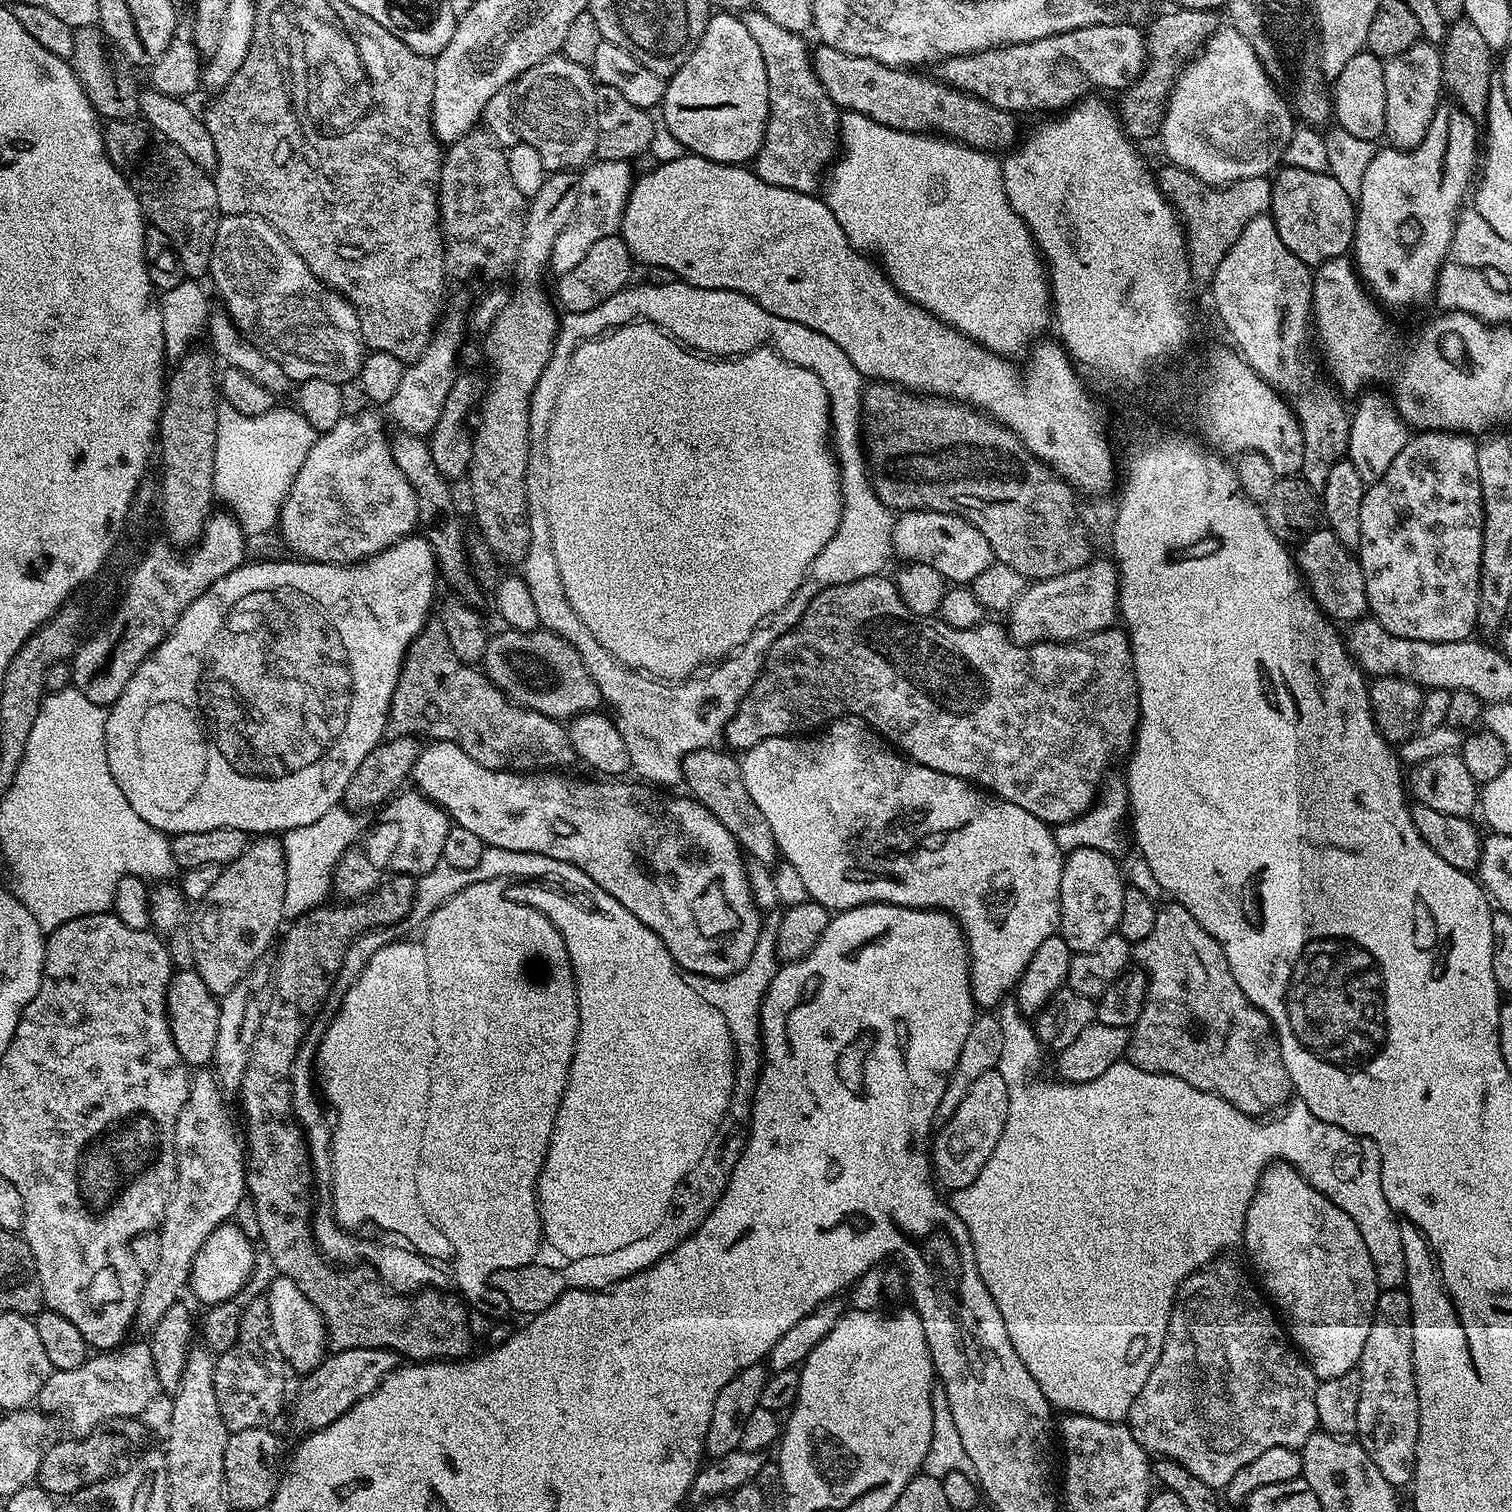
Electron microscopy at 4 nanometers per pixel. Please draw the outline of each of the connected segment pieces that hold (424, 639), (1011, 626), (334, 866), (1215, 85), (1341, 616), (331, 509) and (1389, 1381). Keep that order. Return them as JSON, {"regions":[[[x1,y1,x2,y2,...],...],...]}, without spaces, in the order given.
{"regions":[[[439,618,429,619,417,634,404,656,398,682,388,711,389,737,414,736,435,742,454,742,474,762,499,772,531,773,533,770,568,770,577,763,576,751,568,738,565,725,541,712,519,706,507,706,499,690,468,692,472,684,471,667,461,664,458,654,446,638]],[[1093,559,1078,570,1058,574,1049,580,1037,580,1025,587,1007,613,1006,627,1017,644,1076,642,1094,632,1111,628,1118,620,1120,573,1111,559]],[[344,806,331,808,318,822,310,822,310,826,290,828,283,833,284,857,286,858,286,898,282,898,282,910,285,921,297,920,311,908,321,907,324,900,334,888,334,877,341,867,340,859,344,851,361,839,365,831,364,824,355,811]],[[1220,26,1176,72,1166,96,1164,117,1160,119,1158,141,1171,163,1194,174,1202,182,1227,186,1242,178,1268,176,1283,161,1286,146,1297,127,1285,93,1273,84,1250,42,1246,42,1236,28]],[[1327,526,1317,527,1316,531,1309,532,1299,541,1298,547,1300,549,1295,549,1294,552,1296,567,1312,593,1312,599,1324,611,1324,615,1336,622,1355,622,1361,619,1369,611,1369,606,1359,559]],[[360,412,356,416,356,420,351,420,351,418,339,420,329,432,317,435,312,447,310,467,305,466,302,470,298,470,298,474,288,491,288,496,284,500,284,505,280,507,278,532,284,535,285,542,296,551,293,553,297,557,309,562,317,564,355,564,359,561,367,560,369,556,378,556,382,550,386,550,391,544,396,544,404,537,413,535,417,531,419,519,418,502,414,498,414,490,410,486,410,482,407,482,406,474,402,474,402,470,398,470,398,462,394,462,389,437,387,435,384,437,383,422,372,412]],[[1386,1288,1376,1298,1370,1334,1358,1371,1362,1378,1364,1400,1358,1398,1356,1428,1364,1428,1364,1439,1358,1443,1370,1458,1380,1460,1379,1472,1386,1482,1400,1490,1411,1485,1416,1469,1416,1443,1418,1442,1418,1390,1414,1378,1414,1334,1412,1333,1412,1303,1407,1291]]]}

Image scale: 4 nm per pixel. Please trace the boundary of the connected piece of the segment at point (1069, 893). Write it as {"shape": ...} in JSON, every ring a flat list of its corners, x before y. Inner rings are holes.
{"shape":[[1090,848,1074,849,1064,856,1058,935,1065,940,1072,954,1091,950,1102,942,1102,938,1119,929,1126,880,1122,868,1114,861,1102,850]]}

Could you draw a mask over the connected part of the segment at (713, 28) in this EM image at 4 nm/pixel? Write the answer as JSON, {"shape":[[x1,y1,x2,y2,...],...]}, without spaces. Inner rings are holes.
{"shape":[[723,10,709,15,708,25,698,46,690,54,690,58,686,58,683,66,667,81,662,107,670,134,691,155,701,156,719,164,737,166,755,161,764,141,768,121,766,62,762,62,762,50,758,50,758,42,754,42,750,30,746,30,739,15]]}

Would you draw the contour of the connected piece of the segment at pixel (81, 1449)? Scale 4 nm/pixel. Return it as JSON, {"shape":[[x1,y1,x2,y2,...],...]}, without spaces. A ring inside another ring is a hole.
{"shape":[[140,1418,107,1421,99,1430,79,1438,57,1439,45,1451,42,1462,36,1471,35,1483,52,1493,56,1498,68,1498,88,1484,97,1484,113,1471,112,1463,116,1456,123,1454,127,1448,140,1444,144,1440,144,1423]]}

